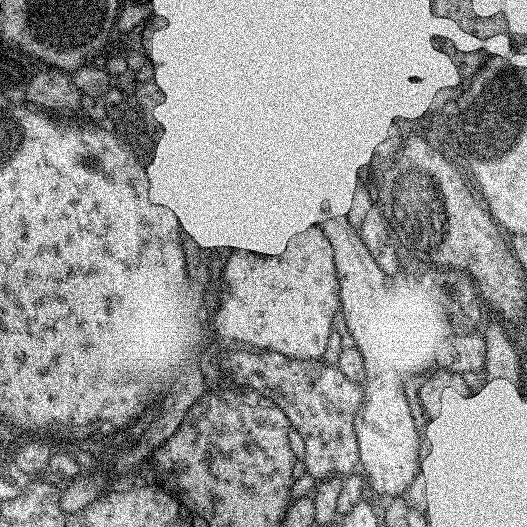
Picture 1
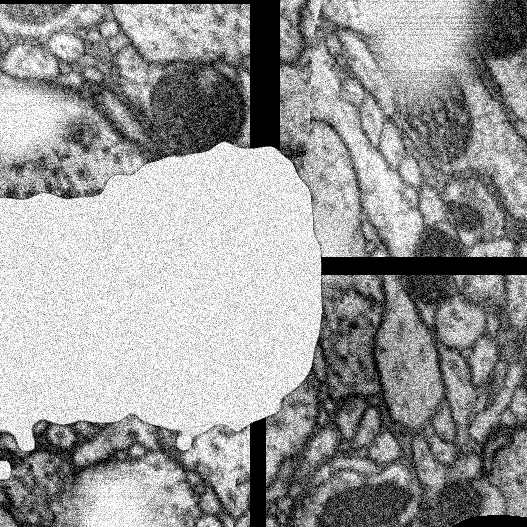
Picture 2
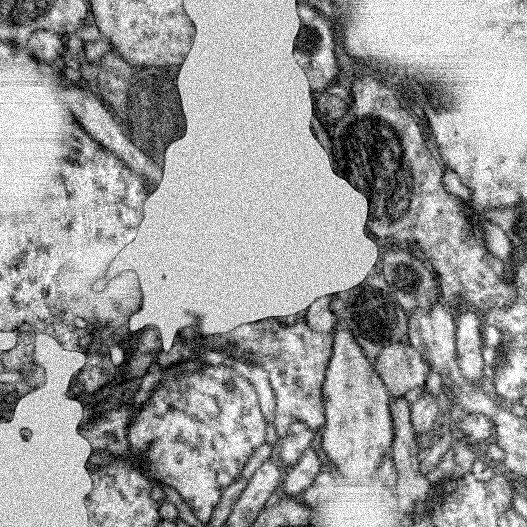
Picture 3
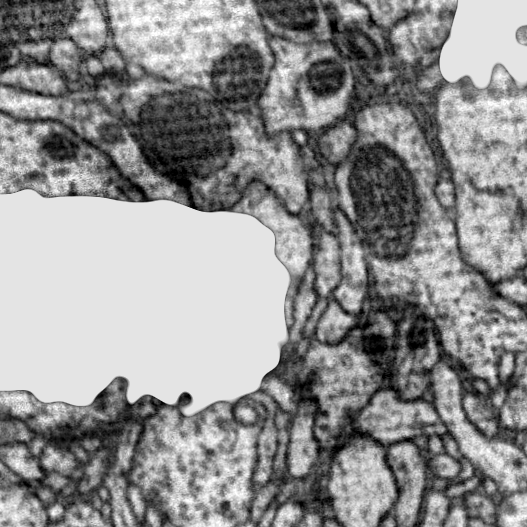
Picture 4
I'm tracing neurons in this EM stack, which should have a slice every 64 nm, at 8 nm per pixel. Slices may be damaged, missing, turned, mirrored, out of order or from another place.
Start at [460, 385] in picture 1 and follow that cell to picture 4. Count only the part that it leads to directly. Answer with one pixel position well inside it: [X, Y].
[389, 420]

